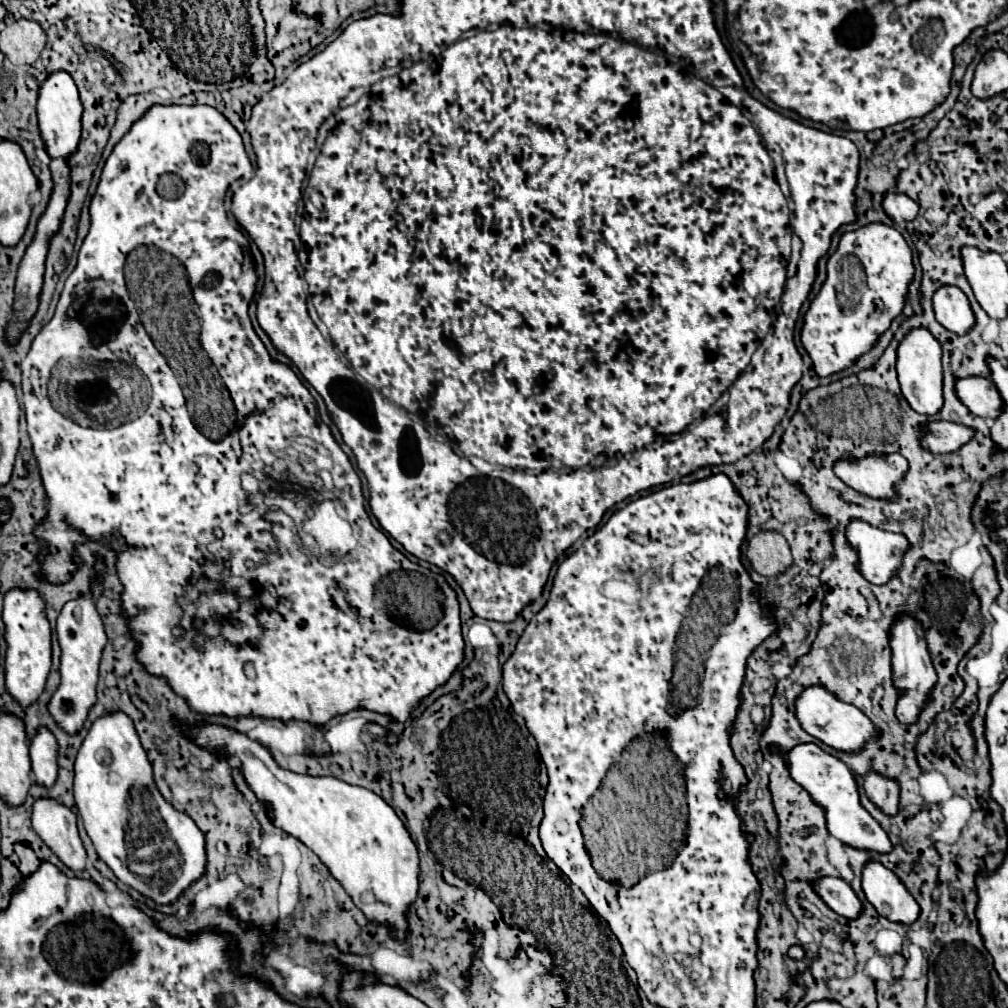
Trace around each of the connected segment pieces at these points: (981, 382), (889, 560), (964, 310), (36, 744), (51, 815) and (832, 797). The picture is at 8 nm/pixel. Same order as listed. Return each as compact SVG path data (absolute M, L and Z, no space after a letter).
M967 376L955 380L955 396L977 416L995 418L999 416L999 408L1003 402L999 400L999 392L989 378L983 376Z
M849 520L847 544L857 552L857 570L873 584L885 584L907 550L907 538L879 530L863 520Z
M949 284L937 288L933 294L933 312L937 322L955 334L967 332L967 328L971 328L975 322L973 310L963 290Z
M39 726L35 736L31 738L31 748L29 748L29 756L31 756L31 772L35 776L35 780L43 786L51 786L57 780L57 740L51 734L49 728Z
M53 798L33 802L33 828L41 840L59 856L59 860L75 872L85 866L85 848L77 832L77 816L71 808Z
M813 742L797 744L791 750L783 752L783 760L789 768L789 776L809 792L809 796L813 798L813 802L817 806L821 806L825 810L827 830L831 836L839 838L843 844L853 846L853 848L865 848L865 850L875 850L875 852L891 850L891 842L889 842L887 834L883 832L883 828L861 806L853 772L849 770L849 766L845 762L823 752Z

